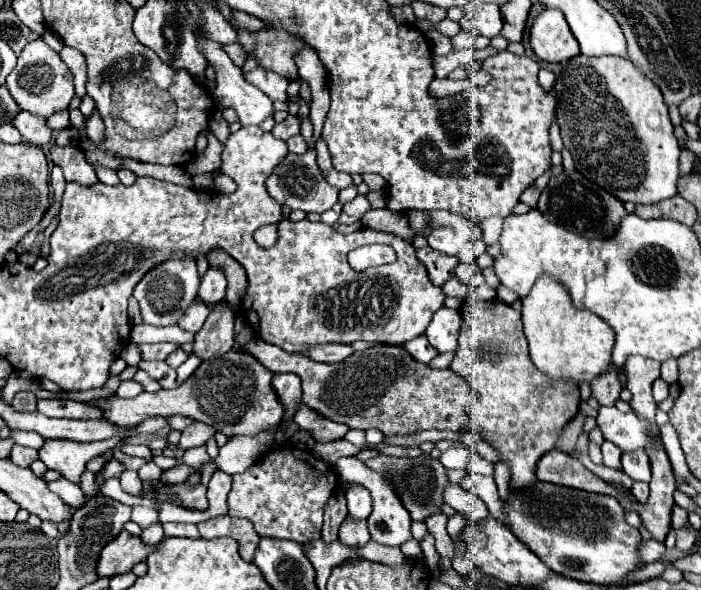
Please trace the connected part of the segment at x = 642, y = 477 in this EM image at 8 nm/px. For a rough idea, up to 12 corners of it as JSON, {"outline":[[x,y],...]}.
{"outline":[[622,453],[622,469],[634,481],[650,483],[646,453]]}

